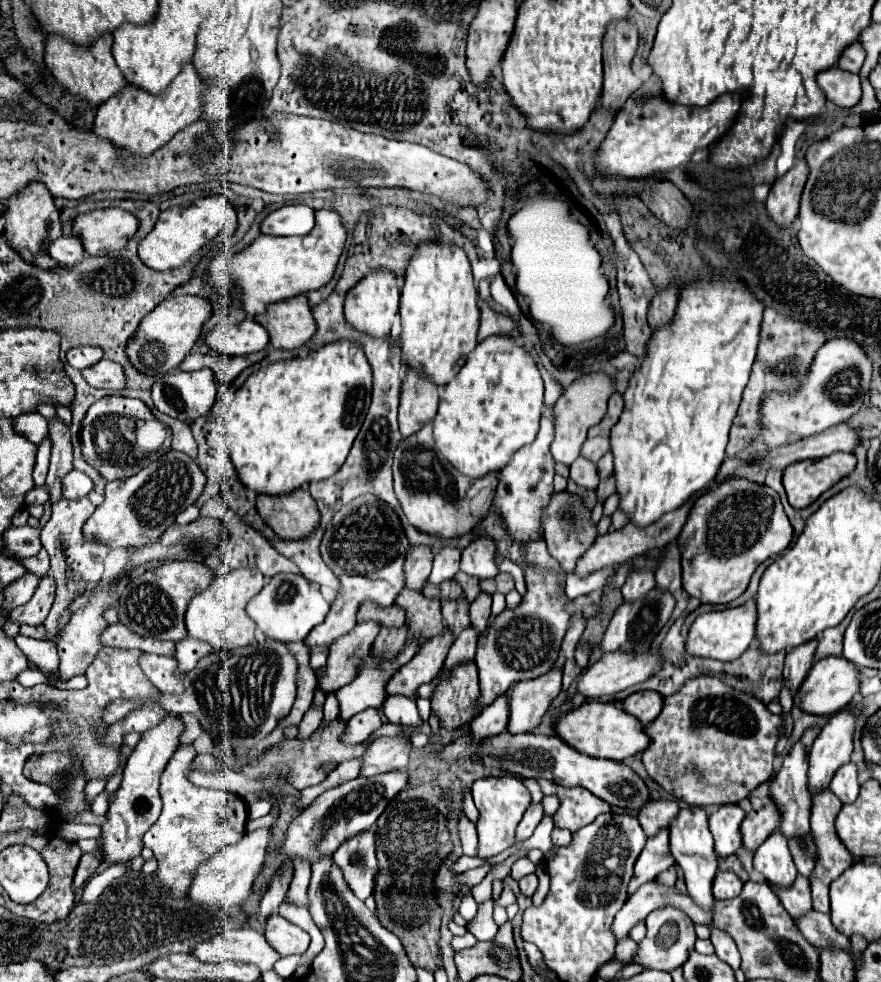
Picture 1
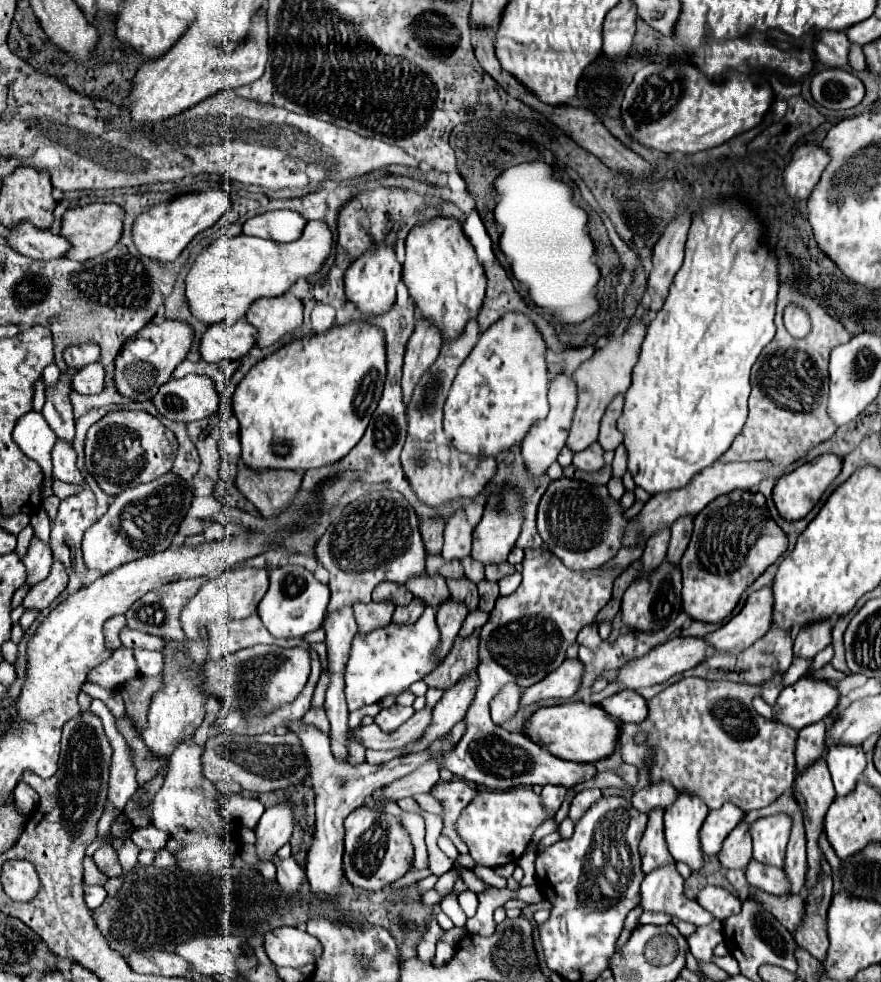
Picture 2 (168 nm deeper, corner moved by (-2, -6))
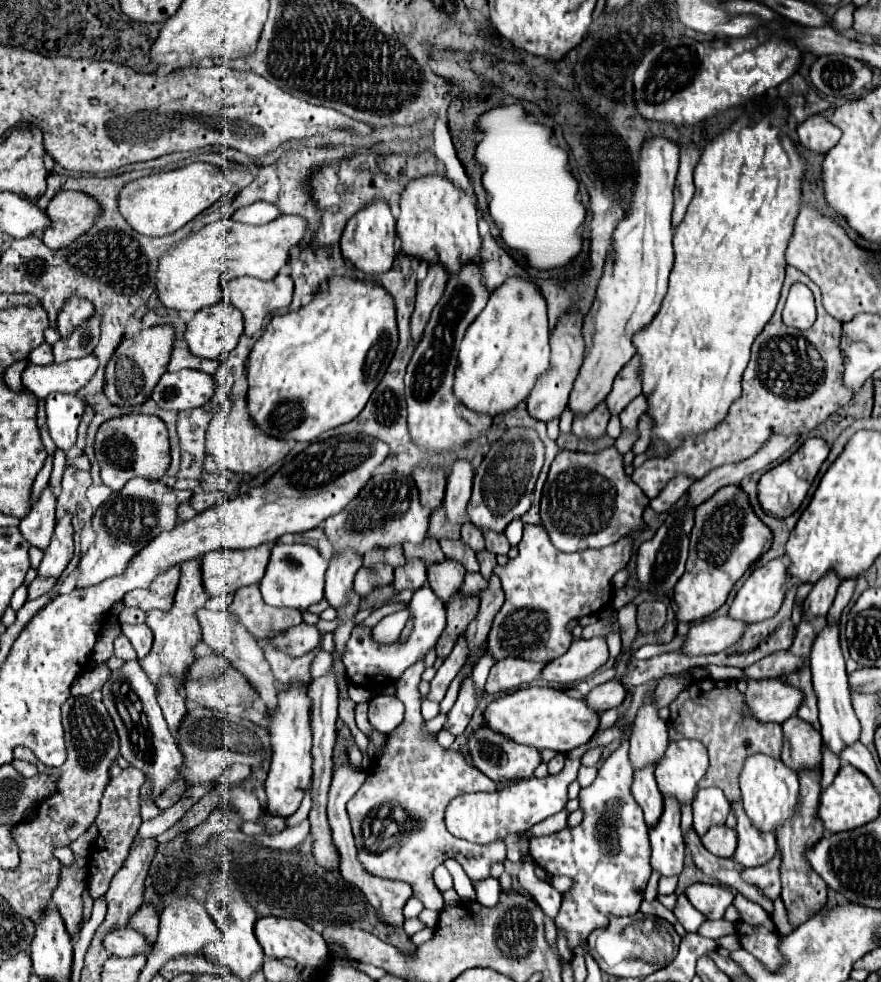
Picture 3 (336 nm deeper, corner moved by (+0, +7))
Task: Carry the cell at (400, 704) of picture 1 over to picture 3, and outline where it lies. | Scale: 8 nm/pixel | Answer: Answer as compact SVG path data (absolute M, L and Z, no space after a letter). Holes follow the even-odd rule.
M375 695L369 699L369 723L385 735L403 721L403 713L405 705L393 695Z

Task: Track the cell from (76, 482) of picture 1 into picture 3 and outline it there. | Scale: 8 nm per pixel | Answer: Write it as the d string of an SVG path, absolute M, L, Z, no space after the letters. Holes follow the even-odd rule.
M51 393L47 397L47 425L59 449L69 451L75 445L83 411L83 401L73 393Z

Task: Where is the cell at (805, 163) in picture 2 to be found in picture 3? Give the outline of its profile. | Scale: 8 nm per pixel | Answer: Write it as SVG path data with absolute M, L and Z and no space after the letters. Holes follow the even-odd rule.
M813 115L797 127L797 137L805 149L827 153L831 147L837 145L841 137L841 129L829 123L823 115Z

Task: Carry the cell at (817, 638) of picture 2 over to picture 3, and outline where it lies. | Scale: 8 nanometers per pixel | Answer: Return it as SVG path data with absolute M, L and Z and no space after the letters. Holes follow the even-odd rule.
M825 573L825 577L817 581L817 585L813 585L811 593L805 599L805 615L807 617L827 615L829 607L833 605L839 583L841 579L837 577L837 573Z

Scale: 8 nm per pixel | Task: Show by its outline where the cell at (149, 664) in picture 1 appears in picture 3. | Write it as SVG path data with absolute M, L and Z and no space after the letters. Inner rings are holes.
M123 623L123 625L121 625L121 631L123 631L123 635L131 641L131 645L135 647L137 657L139 657L139 661L141 661L141 659L151 651L153 631L151 631L149 625L145 625L145 623L139 623L139 625Z

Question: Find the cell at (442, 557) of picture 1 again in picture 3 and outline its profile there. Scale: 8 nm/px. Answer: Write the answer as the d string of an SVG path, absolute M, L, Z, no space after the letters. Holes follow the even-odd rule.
M457 459L453 463L453 469L447 477L447 489L445 489L445 511L451 523L463 525L467 521L467 503L471 499L471 483L473 483L473 467L467 459Z

